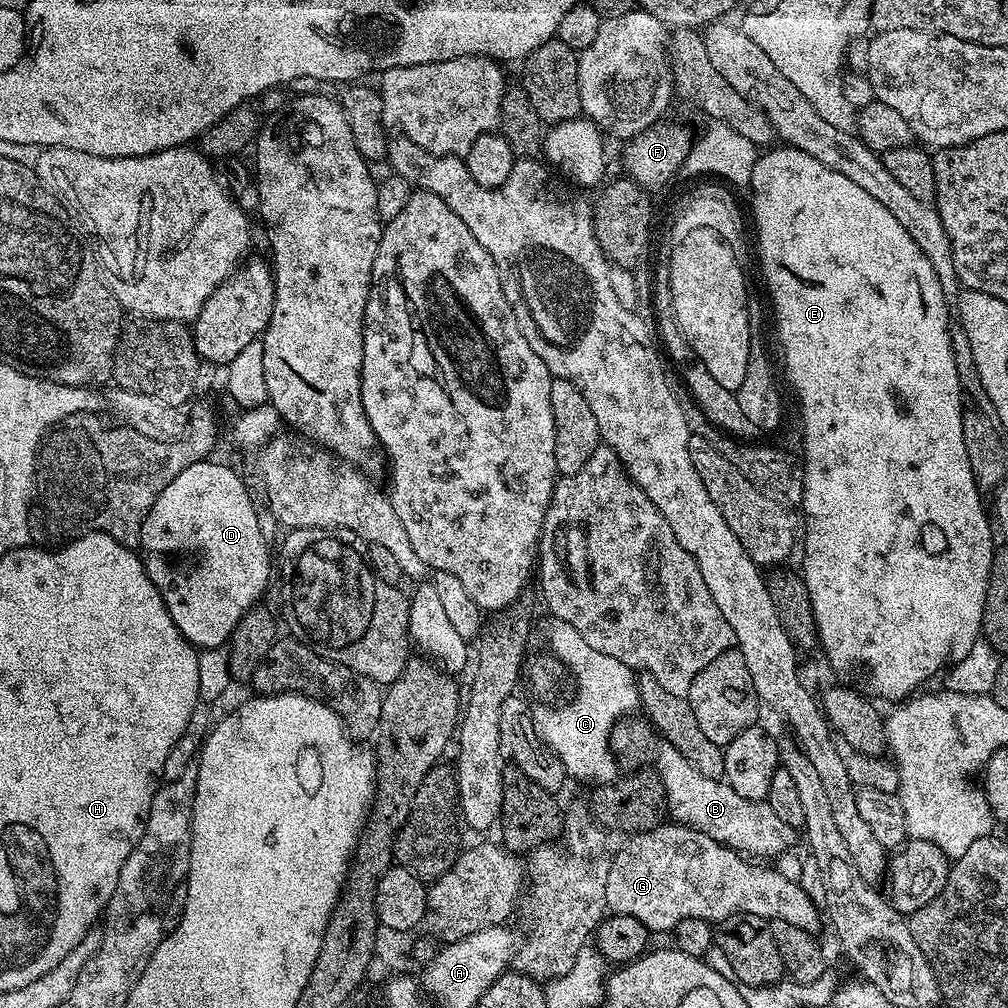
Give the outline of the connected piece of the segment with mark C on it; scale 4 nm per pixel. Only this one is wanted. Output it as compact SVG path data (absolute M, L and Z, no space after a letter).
M555 618L549 621L548 648L553 652L549 653L576 679L576 697L569 704L560 704L557 708L535 709L536 731L545 745L560 759L569 777L589 780L592 786L608 784L618 776L617 757L612 750L612 729L616 727L617 720L632 714L627 712L637 711L641 707L637 673L630 666L618 662L618 658L610 658L610 654L594 650L594 646L590 646L590 642L586 642L586 638L582 638L582 634L574 630L574 626Z

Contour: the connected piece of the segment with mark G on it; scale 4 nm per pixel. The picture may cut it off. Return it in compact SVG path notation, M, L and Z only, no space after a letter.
M660 822L647 832L629 835L624 849L611 857L606 881L607 911L612 914L626 914L638 918L653 933L671 933L682 918L702 918L719 922L741 912L758 914L766 921L785 920L802 930L819 933L822 912L814 903L808 891L799 882L786 878L775 867L763 868L763 863L745 858L735 848L719 844L714 838L689 828L687 824Z

